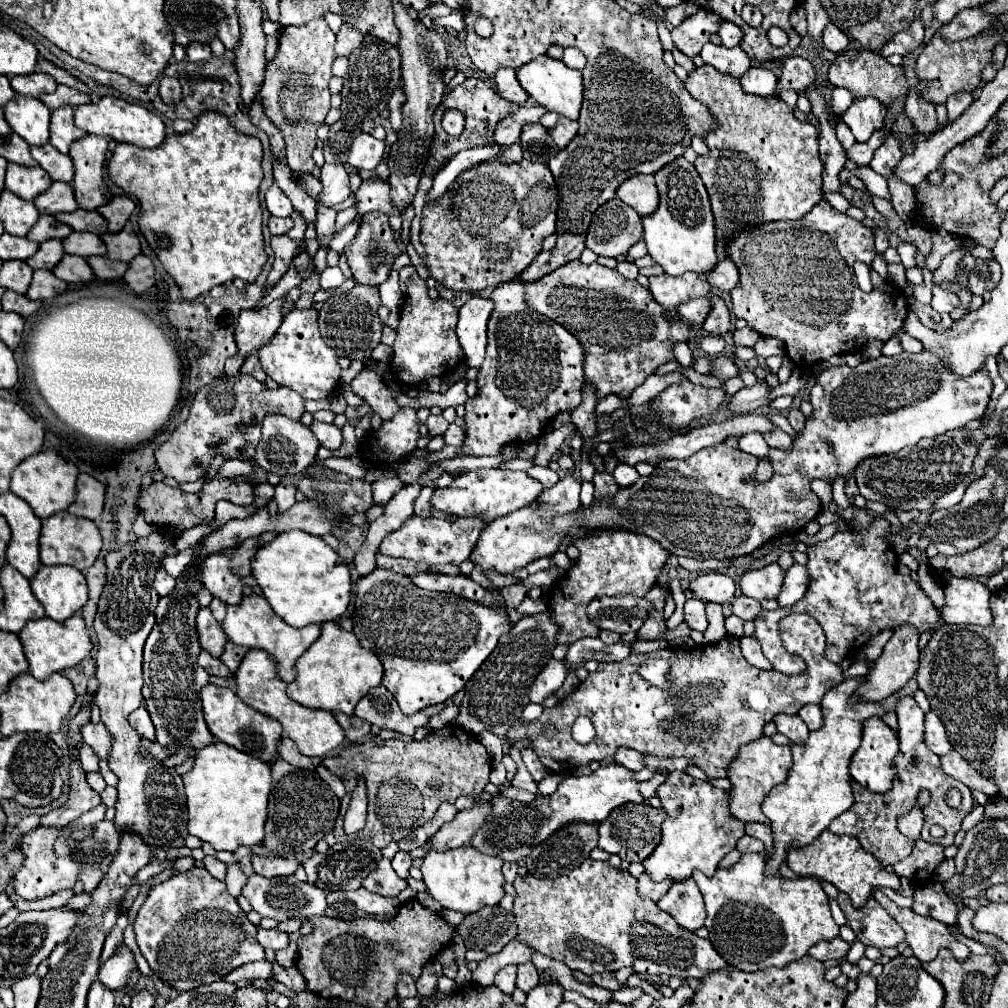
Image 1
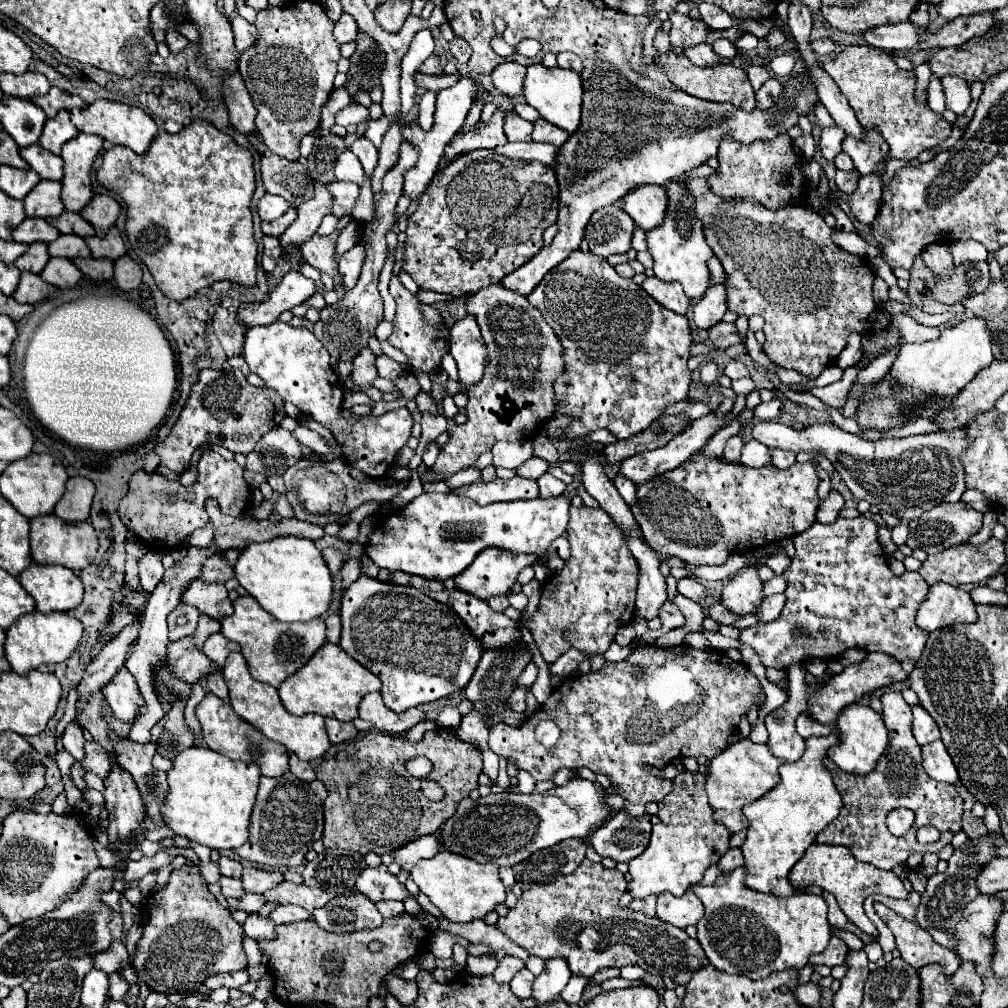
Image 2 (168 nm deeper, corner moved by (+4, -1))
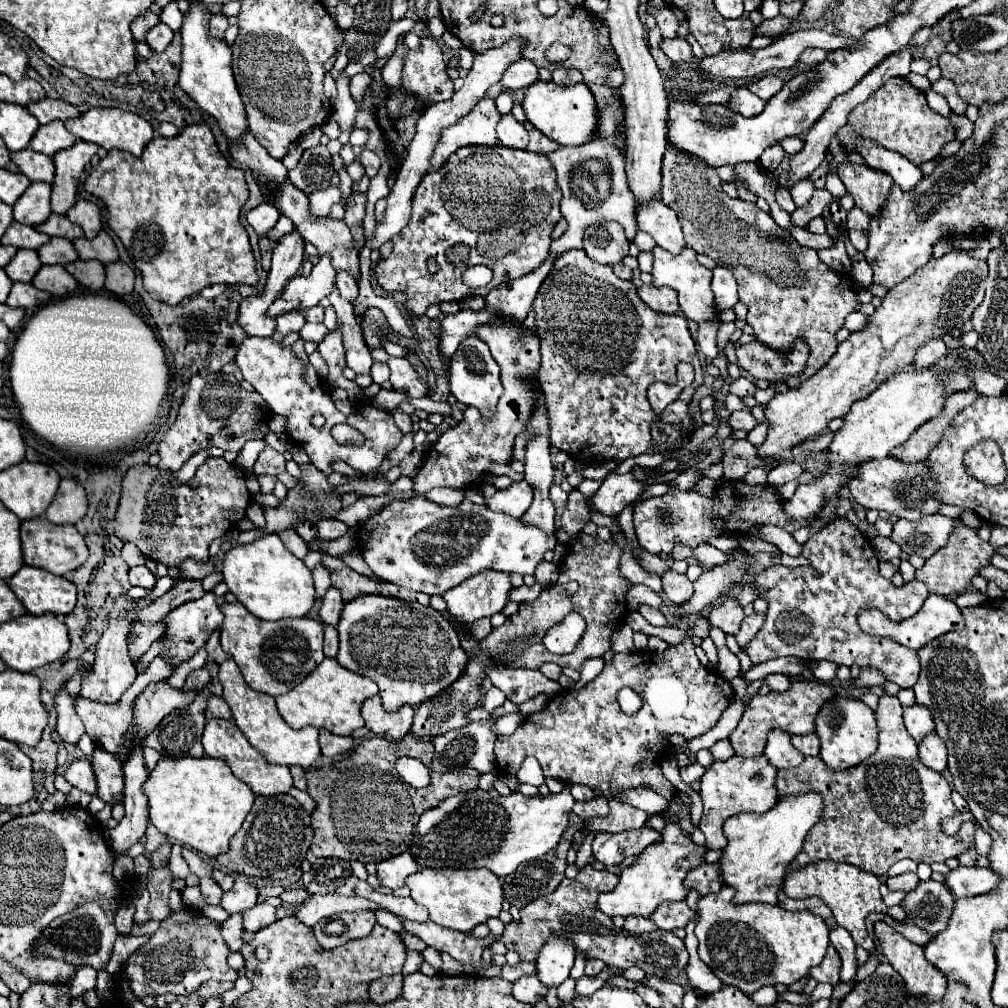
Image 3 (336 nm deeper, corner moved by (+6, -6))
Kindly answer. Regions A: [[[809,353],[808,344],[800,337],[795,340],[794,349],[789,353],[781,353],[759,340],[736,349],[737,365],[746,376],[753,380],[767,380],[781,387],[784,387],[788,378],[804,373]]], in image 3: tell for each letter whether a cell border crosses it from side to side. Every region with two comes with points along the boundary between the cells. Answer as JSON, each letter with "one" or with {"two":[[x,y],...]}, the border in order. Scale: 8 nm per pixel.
{"A":"one"}

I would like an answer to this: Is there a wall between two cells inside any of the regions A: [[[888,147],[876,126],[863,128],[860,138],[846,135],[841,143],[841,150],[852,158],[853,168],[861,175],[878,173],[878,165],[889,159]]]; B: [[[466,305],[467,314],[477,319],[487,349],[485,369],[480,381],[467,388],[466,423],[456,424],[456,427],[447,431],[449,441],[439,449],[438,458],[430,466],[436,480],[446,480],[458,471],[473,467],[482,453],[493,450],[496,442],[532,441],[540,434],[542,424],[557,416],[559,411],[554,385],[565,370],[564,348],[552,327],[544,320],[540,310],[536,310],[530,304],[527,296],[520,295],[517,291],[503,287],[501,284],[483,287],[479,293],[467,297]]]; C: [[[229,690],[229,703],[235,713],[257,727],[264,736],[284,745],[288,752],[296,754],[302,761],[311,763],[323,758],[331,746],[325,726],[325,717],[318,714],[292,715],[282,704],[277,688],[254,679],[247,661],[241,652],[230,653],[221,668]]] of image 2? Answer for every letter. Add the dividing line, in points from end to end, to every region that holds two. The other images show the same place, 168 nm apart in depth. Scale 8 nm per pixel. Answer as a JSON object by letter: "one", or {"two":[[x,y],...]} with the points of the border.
{"A":"one","B":"one","C":"one"}

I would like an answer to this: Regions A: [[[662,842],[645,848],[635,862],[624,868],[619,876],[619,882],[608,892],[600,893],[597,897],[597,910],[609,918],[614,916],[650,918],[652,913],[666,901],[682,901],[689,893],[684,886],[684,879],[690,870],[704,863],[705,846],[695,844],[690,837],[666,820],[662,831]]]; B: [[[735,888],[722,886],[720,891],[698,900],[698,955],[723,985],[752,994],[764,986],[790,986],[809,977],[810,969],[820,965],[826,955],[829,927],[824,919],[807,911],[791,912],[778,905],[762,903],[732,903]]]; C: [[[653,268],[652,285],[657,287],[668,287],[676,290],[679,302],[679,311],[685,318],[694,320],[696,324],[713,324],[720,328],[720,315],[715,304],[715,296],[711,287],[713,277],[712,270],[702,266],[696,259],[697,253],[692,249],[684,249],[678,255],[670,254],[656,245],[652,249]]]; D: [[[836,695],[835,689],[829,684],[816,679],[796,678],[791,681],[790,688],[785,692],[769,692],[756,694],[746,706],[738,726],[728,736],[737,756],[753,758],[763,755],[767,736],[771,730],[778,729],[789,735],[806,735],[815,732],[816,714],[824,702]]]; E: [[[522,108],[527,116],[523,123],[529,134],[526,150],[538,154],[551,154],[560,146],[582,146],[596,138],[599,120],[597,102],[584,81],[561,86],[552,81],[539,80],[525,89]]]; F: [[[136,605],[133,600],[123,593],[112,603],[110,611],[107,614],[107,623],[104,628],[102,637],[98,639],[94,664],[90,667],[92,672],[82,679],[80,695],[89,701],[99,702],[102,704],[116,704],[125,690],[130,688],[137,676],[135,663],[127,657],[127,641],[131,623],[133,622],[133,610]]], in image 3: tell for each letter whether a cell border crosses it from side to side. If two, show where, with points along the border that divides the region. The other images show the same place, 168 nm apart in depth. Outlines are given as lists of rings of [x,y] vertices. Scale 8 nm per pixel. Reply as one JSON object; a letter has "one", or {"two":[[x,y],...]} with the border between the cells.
{"A":"one","B":"one","C":"one","D":"one","E":{"two":[[527,121],[543,133],[559,146]]},"F":"one"}

